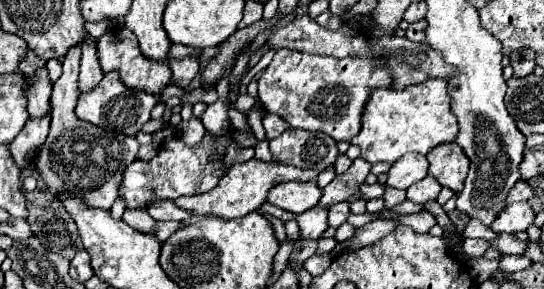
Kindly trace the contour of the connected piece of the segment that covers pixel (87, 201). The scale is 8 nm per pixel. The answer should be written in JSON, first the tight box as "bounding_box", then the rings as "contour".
{"bounding_box":[34,41,138,211],"contour":[[[84,41],[68,49],[62,75],[54,83],[52,91],[52,111],[50,111],[50,133],[46,143],[42,145],[34,165],[34,171],[46,181],[50,193],[56,197],[60,193],[70,193],[80,197],[86,207],[98,207],[110,211],[112,203],[118,197],[118,187],[122,181],[122,173],[128,163],[132,163],[138,155],[138,141],[136,137],[124,137],[120,133],[108,133],[96,125],[88,125],[74,115],[76,105],[76,81],[78,81],[78,67],[80,67],[80,49]]]}

